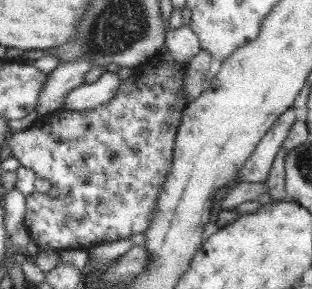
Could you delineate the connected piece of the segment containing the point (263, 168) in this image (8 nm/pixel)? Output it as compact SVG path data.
M291 105L281 112L257 144L252 156L241 167L241 181L248 183L263 183L265 181L273 158L287 138L289 129L295 121L295 110Z

